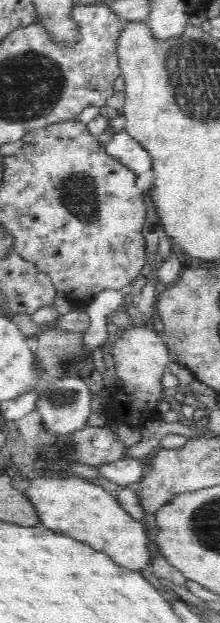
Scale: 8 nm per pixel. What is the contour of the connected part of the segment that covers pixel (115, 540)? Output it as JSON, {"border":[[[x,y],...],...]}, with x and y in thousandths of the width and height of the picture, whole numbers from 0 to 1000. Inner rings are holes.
{"border":[[[345,766],[173,767],[141,770],[105,790],[141,801],[182,841],[209,848],[382,870],[427,883],[486,889],[527,905],[577,910],[582,915],[636,917],[636,912],[673,909],[682,880],[664,848],[532,807],[518,791]]]}

